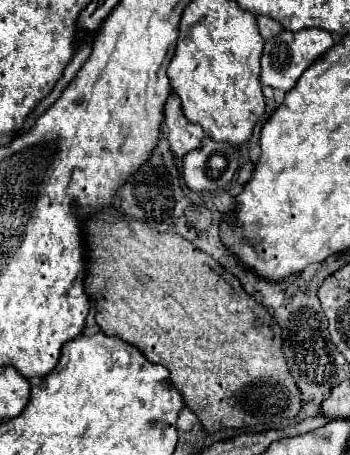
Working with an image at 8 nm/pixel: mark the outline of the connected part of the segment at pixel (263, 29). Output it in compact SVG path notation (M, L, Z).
M258 16L258 28L260 28L260 34L264 36L264 38L272 38L272 36L276 36L276 34L280 34L284 28L276 22L276 20L272 20L270 16Z

